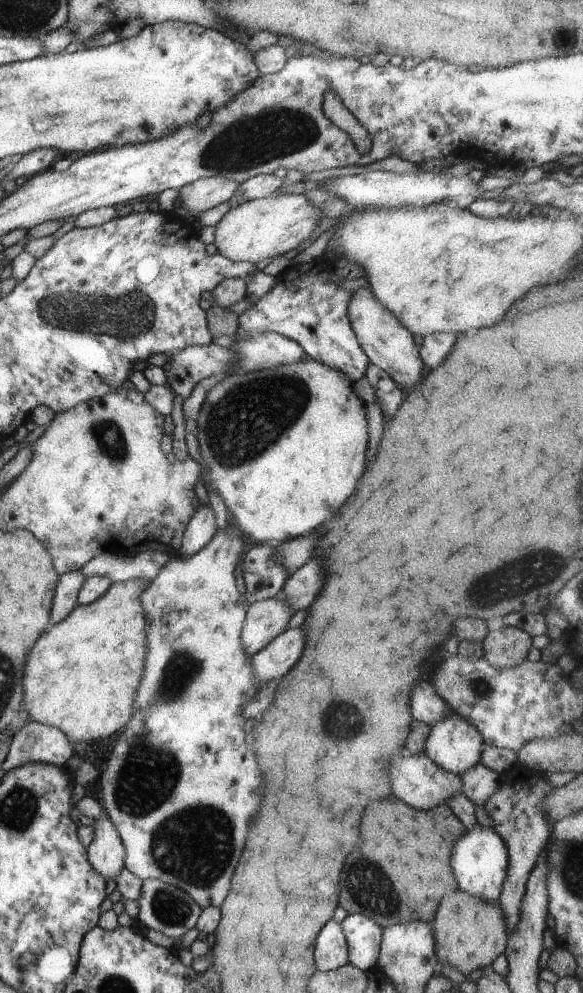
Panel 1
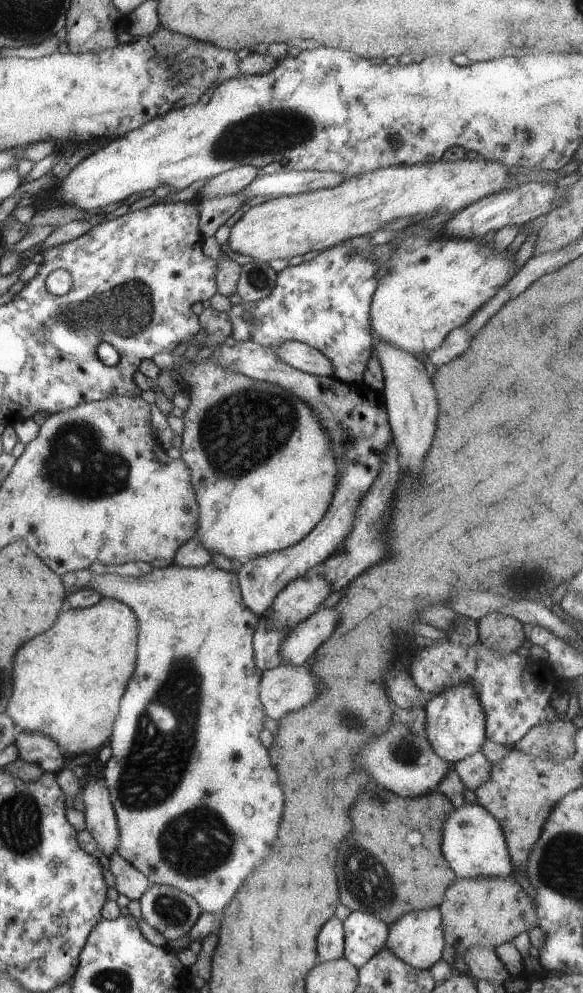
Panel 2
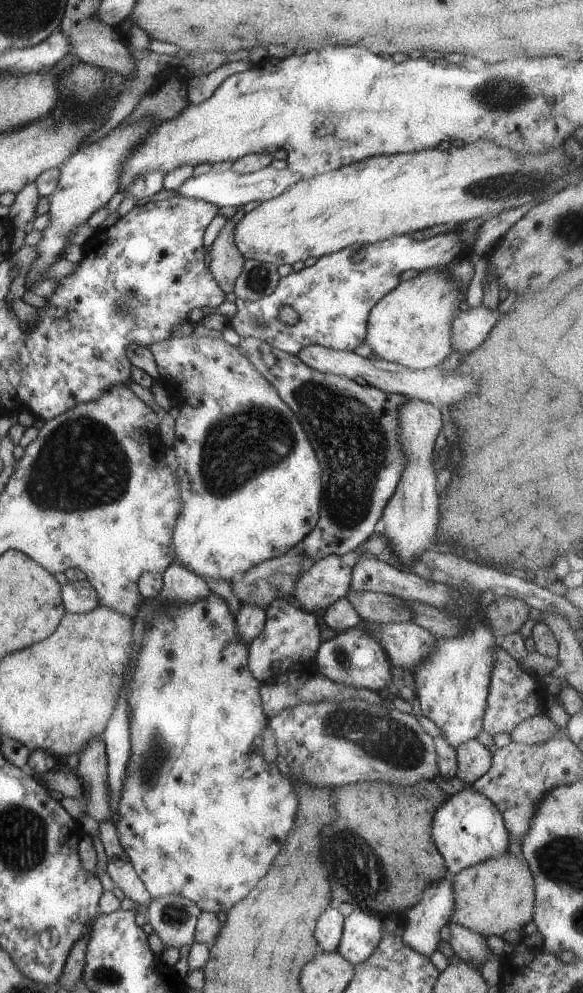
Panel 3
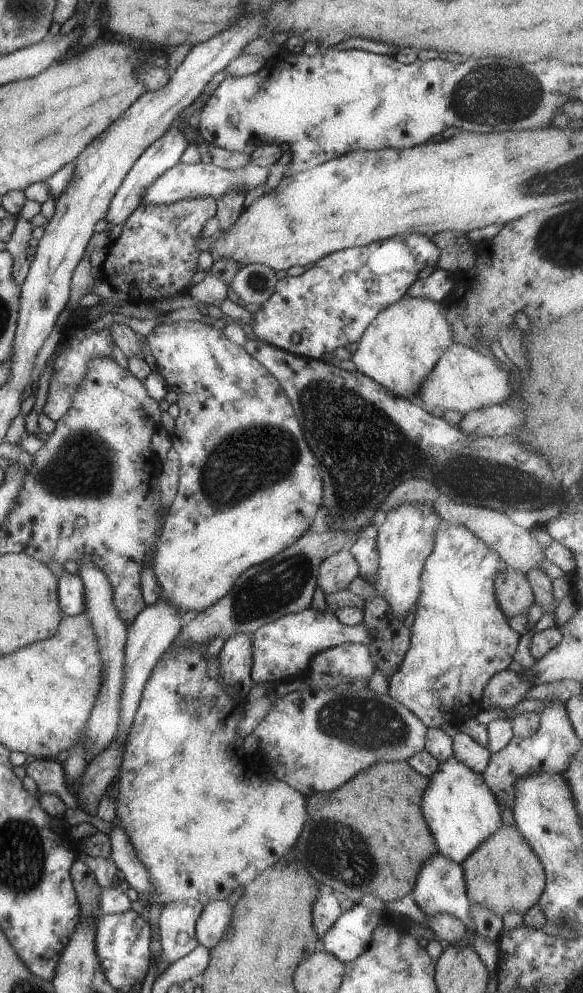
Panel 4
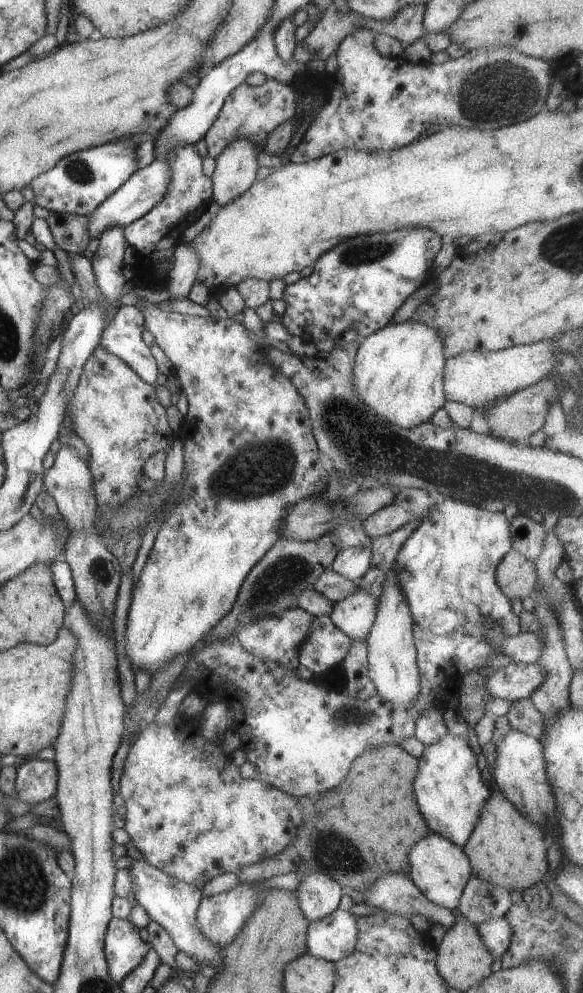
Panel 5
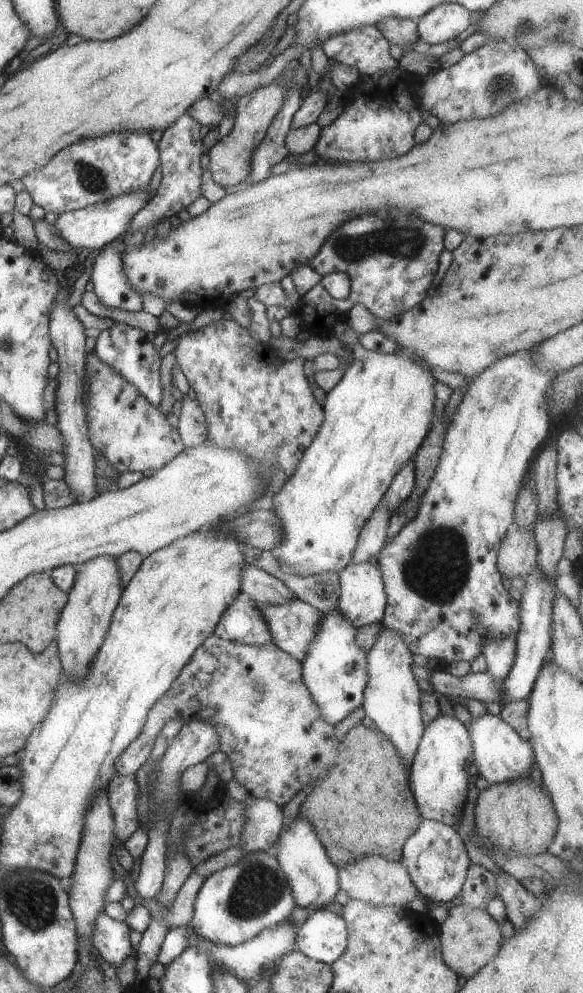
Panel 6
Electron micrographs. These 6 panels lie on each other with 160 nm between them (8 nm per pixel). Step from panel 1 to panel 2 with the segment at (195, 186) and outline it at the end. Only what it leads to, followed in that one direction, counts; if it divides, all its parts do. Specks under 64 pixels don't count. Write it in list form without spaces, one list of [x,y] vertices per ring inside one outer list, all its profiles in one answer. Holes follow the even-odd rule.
[[[242,165],[232,170],[220,173],[212,177],[199,190],[195,199],[199,202],[204,198],[218,198],[227,194],[238,194],[246,188],[261,170],[253,166]]]

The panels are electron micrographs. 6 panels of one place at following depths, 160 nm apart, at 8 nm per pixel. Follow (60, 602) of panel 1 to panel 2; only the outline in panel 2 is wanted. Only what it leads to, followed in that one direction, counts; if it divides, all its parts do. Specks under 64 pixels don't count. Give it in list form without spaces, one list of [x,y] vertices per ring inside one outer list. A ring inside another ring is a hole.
[[[213,561],[201,567],[168,565],[164,568],[153,568],[148,574],[139,577],[125,577],[115,571],[95,574],[89,568],[69,572],[61,577],[67,596],[80,589],[92,589],[103,597],[122,601],[136,613],[139,620],[136,668],[120,699],[119,713],[107,745],[112,754],[104,762],[104,772],[102,772],[119,828],[117,852],[128,864],[147,876],[152,885],[154,883],[170,885],[189,894],[204,913],[223,912],[224,906],[232,900],[240,884],[254,872],[256,864],[264,860],[264,856],[268,856],[270,844],[278,832],[280,816],[284,812],[284,794],[282,788],[278,786],[278,774],[258,737],[264,729],[264,716],[266,716],[259,697],[262,672],[256,666],[253,649],[253,634],[256,632],[260,617],[244,604],[237,574],[220,569]]]

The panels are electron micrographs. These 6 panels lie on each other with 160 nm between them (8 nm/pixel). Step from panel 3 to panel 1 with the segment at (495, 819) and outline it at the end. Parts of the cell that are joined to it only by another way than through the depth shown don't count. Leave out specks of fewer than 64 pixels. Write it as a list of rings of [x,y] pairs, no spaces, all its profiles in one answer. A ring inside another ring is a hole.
[[[476,824],[455,842],[451,867],[458,890],[475,896],[485,903],[496,905],[501,895],[509,867],[509,852],[504,839],[494,830]]]

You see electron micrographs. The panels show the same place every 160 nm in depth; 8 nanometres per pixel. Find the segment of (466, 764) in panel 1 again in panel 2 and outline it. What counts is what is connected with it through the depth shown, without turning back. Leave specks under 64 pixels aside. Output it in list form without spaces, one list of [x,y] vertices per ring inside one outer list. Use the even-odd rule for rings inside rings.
[[[461,683],[434,696],[428,696],[425,704],[426,726],[424,733],[436,755],[455,765],[459,760],[481,750],[487,739],[485,714],[475,688]]]

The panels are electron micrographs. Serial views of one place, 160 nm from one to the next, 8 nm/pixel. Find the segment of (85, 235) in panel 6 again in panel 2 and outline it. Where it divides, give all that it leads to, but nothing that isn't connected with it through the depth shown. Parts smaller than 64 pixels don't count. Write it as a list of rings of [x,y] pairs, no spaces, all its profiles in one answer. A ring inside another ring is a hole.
[[[284,171],[256,177],[240,193],[255,196],[281,197],[299,195],[338,186],[348,179],[346,173],[332,171]]]

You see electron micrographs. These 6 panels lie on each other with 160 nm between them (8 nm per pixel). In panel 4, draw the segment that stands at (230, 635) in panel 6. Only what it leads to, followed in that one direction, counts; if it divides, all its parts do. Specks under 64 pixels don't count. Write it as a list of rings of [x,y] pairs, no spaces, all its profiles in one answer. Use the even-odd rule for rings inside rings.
[[[312,607],[284,615],[274,622],[262,625],[253,632],[252,636],[251,677],[254,684],[286,681],[290,676],[304,672],[311,663],[312,657],[326,649],[344,643],[360,643],[369,646],[374,642],[374,636],[363,622],[351,627],[342,624],[332,610],[317,611]]]

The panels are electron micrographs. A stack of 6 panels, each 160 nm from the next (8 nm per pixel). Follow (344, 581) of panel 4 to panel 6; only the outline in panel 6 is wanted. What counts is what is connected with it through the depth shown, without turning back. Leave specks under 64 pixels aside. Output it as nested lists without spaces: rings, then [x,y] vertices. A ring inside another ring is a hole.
[[[380,500],[380,504],[374,508],[372,516],[368,518],[368,522],[361,529],[358,546],[356,546],[354,554],[352,554],[352,562],[369,562],[372,556],[378,555],[378,552],[382,550],[382,546],[386,544],[392,512]]]

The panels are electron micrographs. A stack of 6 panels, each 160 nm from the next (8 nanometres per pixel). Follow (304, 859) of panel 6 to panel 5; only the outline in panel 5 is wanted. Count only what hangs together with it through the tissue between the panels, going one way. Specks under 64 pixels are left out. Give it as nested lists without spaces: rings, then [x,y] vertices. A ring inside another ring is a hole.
[[[304,871],[302,881],[294,893],[297,894],[300,908],[309,921],[330,916],[339,908],[339,902],[348,889],[340,886],[323,872]]]

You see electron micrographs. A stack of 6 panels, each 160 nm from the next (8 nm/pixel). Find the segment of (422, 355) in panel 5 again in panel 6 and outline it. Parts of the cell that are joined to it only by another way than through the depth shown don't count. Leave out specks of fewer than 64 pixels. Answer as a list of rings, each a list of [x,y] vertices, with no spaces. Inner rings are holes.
[[[347,320],[336,324],[333,335],[343,339],[354,352],[354,362],[346,366],[342,380],[326,393],[324,422],[312,444],[304,450],[296,472],[268,501],[269,509],[274,510],[282,522],[282,542],[272,548],[273,556],[284,571],[298,578],[322,572],[340,572],[352,563],[361,529],[383,500],[396,474],[425,440],[438,404],[431,367],[412,350],[399,347],[390,354],[366,350]]]

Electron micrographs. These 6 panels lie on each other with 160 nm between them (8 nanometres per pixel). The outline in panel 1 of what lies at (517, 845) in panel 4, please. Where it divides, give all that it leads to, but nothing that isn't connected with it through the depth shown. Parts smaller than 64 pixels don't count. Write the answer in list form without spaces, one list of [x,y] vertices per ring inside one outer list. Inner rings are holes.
[[[456,890],[446,894],[440,901],[432,922],[438,966],[456,968],[460,974],[468,975],[474,970],[484,970],[504,953],[507,945],[505,916],[497,903],[491,905]]]

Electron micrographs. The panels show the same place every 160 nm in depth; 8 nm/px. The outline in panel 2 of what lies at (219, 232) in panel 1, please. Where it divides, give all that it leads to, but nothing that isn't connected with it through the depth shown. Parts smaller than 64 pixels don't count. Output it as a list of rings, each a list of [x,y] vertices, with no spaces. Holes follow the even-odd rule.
[[[476,155],[456,162],[446,163],[440,160],[426,164],[426,166],[392,165],[369,173],[349,176],[338,186],[329,189],[299,195],[284,195],[252,206],[231,227],[227,243],[236,255],[252,256],[258,262],[269,263],[270,260],[278,260],[278,258],[290,259],[298,254],[303,255],[313,250],[323,251],[324,248],[334,246],[349,238],[363,237],[396,218],[406,218],[418,214],[422,218],[431,212],[440,214],[440,212],[446,211],[461,211],[477,200],[514,184],[518,184],[518,182],[513,179],[509,167],[487,161],[482,156]]]

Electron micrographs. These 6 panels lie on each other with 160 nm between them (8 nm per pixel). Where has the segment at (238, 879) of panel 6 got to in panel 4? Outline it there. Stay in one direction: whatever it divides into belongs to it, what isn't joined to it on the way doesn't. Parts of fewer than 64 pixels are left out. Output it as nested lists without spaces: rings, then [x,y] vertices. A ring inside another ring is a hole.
[[[211,900],[205,904],[195,924],[195,935],[198,944],[210,950],[218,941],[232,918],[232,908],[227,900]]]

